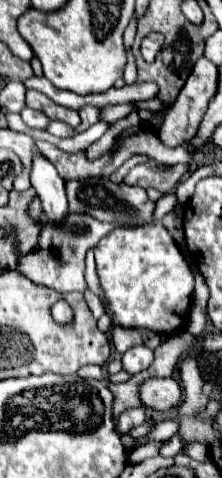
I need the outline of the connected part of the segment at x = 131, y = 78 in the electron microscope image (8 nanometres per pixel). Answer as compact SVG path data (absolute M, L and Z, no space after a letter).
M128 48L128 64L126 64L126 70L124 70L124 80L126 80L126 84L132 84L132 82L136 82L136 78L138 78L138 70L136 70L134 54Z

